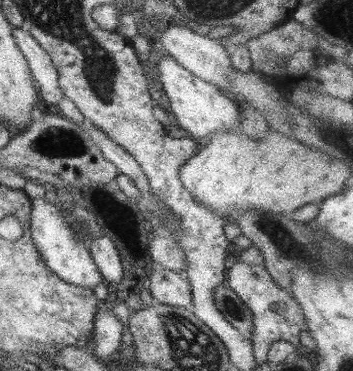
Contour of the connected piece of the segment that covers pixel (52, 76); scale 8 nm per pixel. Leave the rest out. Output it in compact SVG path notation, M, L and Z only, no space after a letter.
M12 27L12 37L27 61L37 94L45 106L55 105L63 98L58 85L58 72L49 55L33 40L26 27Z

